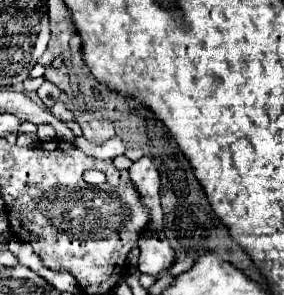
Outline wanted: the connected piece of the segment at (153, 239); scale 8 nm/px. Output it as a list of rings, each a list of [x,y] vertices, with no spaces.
[[[144,231],[140,235],[138,247],[140,247],[138,269],[140,273],[152,275],[152,277],[160,277],[164,271],[168,271],[176,259],[176,253],[170,247],[170,241],[164,233],[148,235],[148,231]]]

